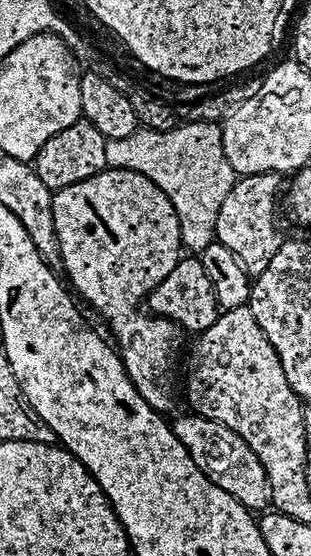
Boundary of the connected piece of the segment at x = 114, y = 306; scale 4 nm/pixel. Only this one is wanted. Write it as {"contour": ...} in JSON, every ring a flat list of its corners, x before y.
{"contour":[[106,168,78,184,70,184,70,188,55,191,52,198,54,231,61,246,62,270,68,273,70,286,72,281,71,289,77,295,80,293,108,321,116,337,115,345,124,361,128,379,144,397,146,404,150,404,157,412,165,412,171,408,172,393,176,390,176,361,180,358,182,330,168,318,161,318,143,309,140,311,139,306,158,284,162,284,162,280,166,280,166,276,170,276,182,257,178,215,162,188,133,170]]}

